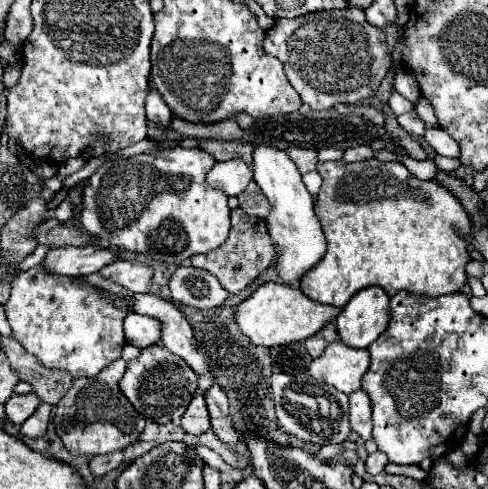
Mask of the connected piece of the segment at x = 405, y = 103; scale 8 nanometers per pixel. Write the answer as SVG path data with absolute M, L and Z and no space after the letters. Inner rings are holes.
M393 92L391 94L391 97L389 99L389 106L391 106L393 112L398 116L401 115L407 111L414 109L414 105L412 102L405 99L405 97L401 96L397 92Z

